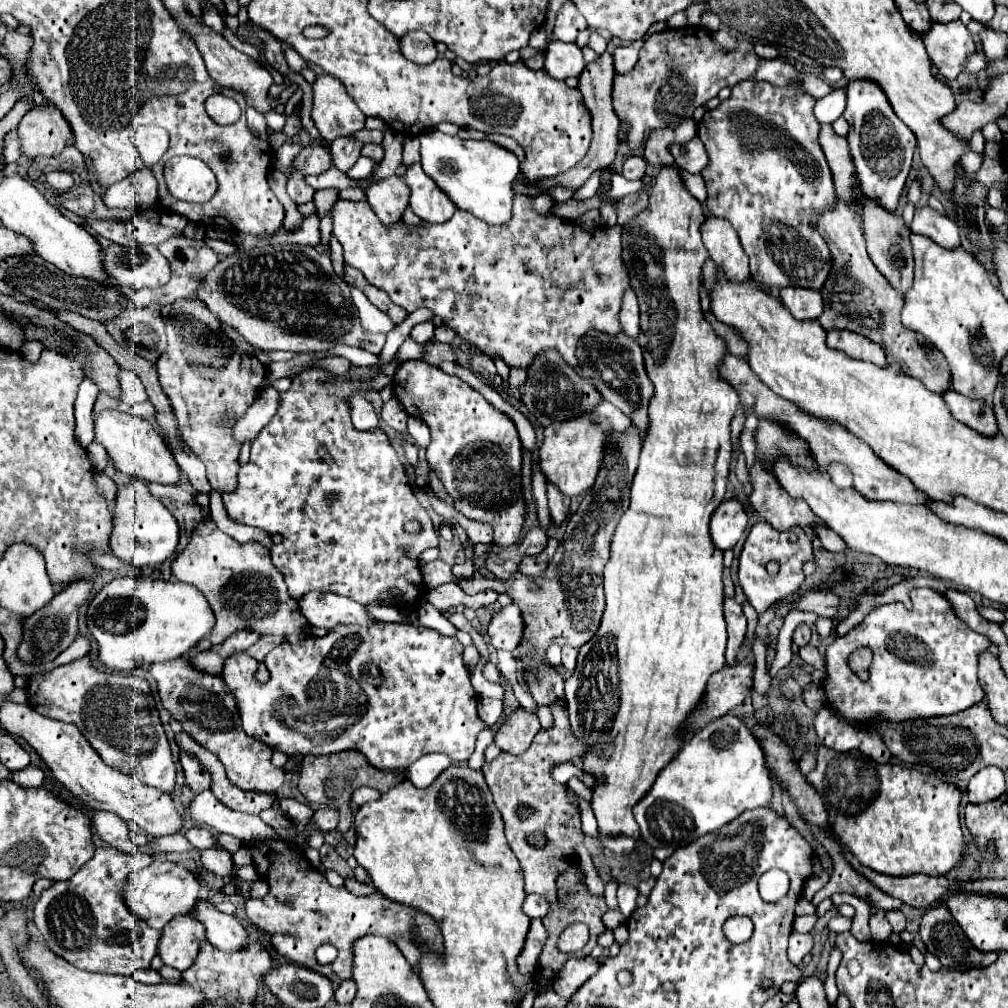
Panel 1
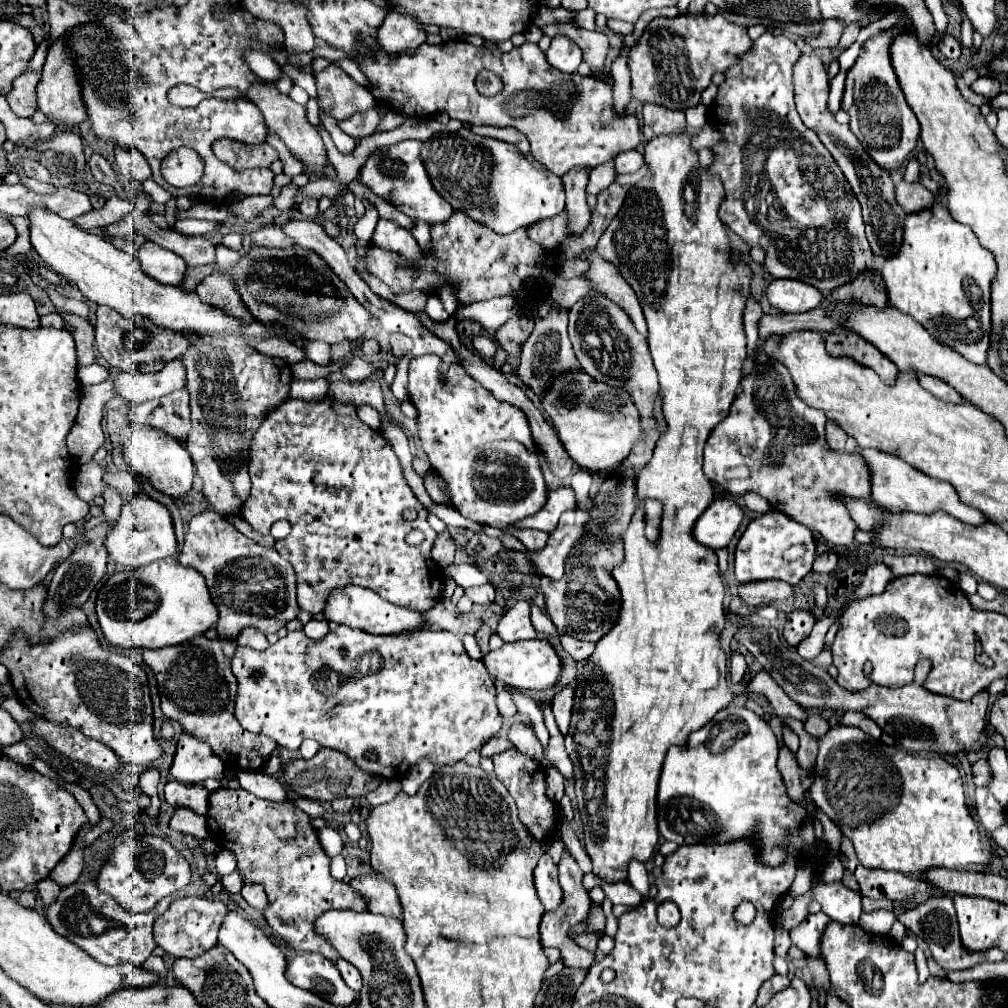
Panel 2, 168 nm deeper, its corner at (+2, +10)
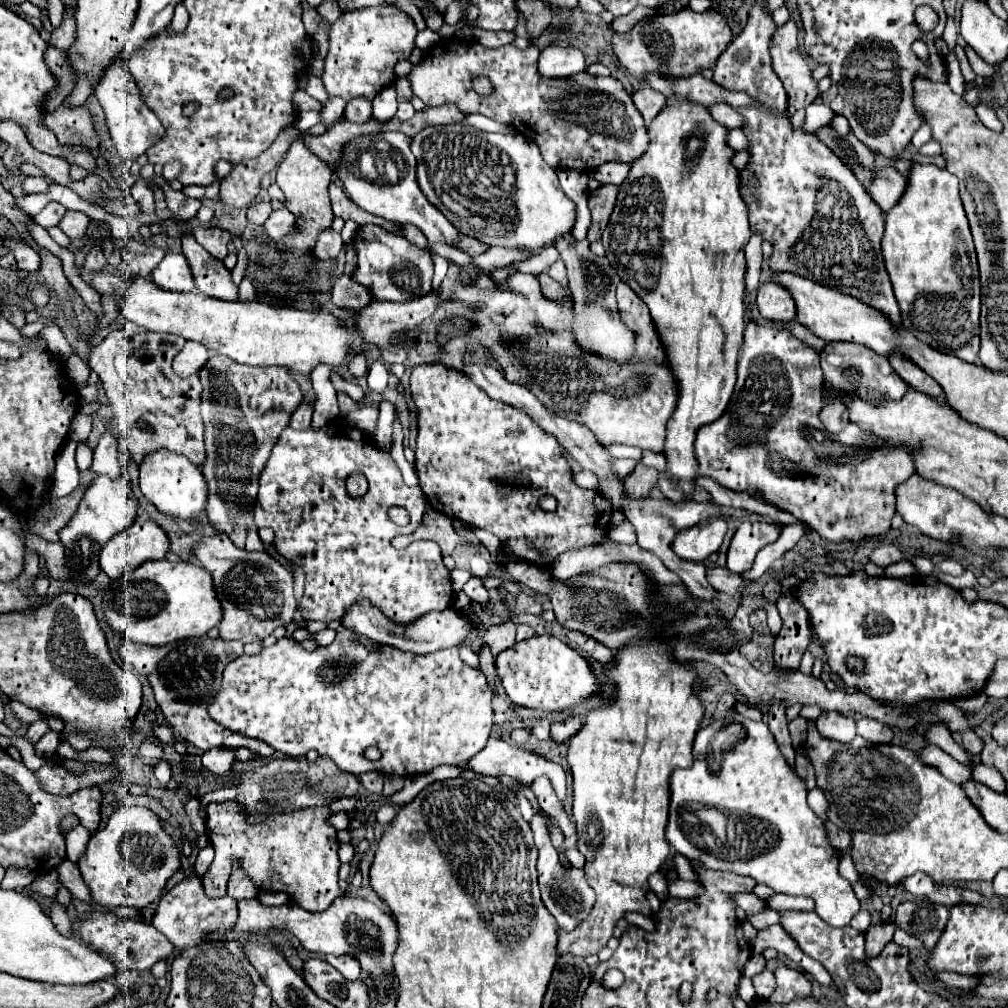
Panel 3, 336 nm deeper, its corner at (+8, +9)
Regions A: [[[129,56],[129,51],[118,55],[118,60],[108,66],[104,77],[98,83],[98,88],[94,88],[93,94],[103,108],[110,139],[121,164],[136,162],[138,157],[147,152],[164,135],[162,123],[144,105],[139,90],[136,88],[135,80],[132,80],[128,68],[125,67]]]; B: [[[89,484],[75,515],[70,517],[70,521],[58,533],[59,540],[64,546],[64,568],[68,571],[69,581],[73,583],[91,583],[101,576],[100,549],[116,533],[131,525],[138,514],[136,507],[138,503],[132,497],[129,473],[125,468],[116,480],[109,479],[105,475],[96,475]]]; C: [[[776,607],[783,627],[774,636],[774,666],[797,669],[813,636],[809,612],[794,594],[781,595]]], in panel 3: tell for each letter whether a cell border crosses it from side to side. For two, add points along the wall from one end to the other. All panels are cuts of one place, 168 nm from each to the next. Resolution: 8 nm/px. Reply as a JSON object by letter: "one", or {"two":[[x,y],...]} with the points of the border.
{"A":"one","B":"one","C":"one"}

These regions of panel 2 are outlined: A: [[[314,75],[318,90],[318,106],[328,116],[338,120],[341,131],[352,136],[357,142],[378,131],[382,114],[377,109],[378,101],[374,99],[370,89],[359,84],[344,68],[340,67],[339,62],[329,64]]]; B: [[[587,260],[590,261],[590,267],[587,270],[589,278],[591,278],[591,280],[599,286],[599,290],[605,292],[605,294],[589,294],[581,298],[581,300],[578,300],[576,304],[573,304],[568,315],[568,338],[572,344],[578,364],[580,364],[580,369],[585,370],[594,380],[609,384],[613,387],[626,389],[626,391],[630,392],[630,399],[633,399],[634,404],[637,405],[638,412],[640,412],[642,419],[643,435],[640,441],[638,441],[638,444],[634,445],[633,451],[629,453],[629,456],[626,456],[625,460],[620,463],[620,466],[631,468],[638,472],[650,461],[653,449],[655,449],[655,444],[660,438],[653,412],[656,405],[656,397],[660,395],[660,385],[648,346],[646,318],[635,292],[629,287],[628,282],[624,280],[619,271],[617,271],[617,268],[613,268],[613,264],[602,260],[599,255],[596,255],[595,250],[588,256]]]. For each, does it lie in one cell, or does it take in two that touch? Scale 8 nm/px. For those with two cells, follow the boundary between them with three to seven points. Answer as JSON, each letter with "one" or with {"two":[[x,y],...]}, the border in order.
{"A":{"two":[[376,108],[373,106],[363,111],[354,111],[347,118],[339,122]]},"B":{"two":[[605,293],[627,314],[633,326],[647,337]]}}

